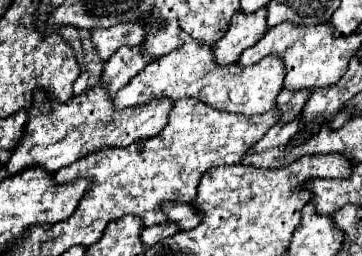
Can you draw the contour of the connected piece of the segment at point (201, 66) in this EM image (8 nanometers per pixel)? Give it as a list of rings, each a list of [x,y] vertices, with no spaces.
[[[185,40],[181,48],[169,52],[167,56],[161,56],[161,60],[147,64],[145,70],[141,70],[125,88],[115,94],[113,102],[117,110],[123,110],[129,106],[145,104],[151,98],[159,96],[167,96],[171,100],[193,96],[213,108],[251,116],[275,108],[277,94],[283,88],[283,80],[285,64],[281,64],[279,56],[267,56],[253,66],[227,64],[225,68],[221,68],[219,64],[213,64],[213,46],[197,44],[197,40]]]

